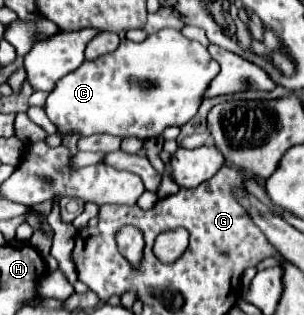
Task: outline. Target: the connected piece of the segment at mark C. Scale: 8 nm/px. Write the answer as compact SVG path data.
M163 28L139 44L123 38L115 52L95 60L85 60L77 70L65 74L49 92L45 114L61 134L113 134L121 140L131 136L149 140L159 136L167 126L183 126L187 120L191 120L203 100L205 88L217 72L219 64L209 56L205 46L187 40L179 30Z

